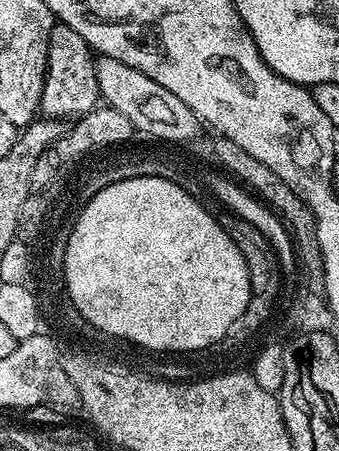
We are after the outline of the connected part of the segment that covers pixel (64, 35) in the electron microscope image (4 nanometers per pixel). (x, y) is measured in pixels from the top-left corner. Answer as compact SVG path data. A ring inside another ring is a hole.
M59 21L53 22L48 42L48 68L40 98L39 114L49 119L69 117L68 115L79 117L97 106L99 99L96 59L92 48L81 35L70 29L70 25Z

